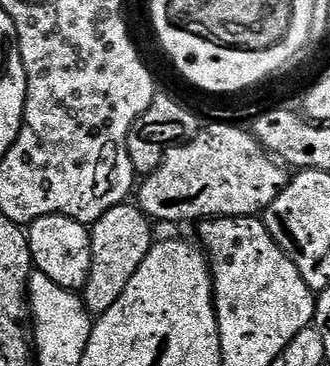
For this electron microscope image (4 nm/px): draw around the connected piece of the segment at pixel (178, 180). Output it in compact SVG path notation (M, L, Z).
M211 125L208 129L206 126L192 141L169 149L163 162L142 178L137 189L138 208L156 222L199 223L213 217L262 214L287 186L289 173L260 145L254 133L243 129L235 125Z

